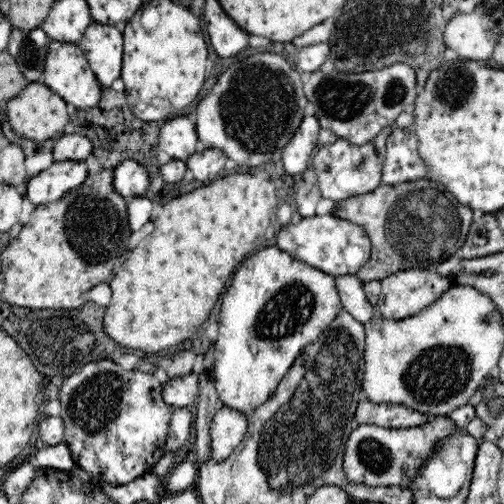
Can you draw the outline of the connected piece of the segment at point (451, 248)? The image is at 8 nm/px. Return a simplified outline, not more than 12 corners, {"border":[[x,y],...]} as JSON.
{"border":[[424,178],[337,202],[362,284],[457,254],[473,211]]}

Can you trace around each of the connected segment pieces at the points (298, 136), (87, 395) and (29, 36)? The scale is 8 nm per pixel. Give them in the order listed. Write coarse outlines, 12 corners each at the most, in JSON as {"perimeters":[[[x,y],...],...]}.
{"perimeters":[[[302,119],[281,152],[287,174],[310,166],[318,146],[320,123]],[[90,362],[60,389],[63,440],[98,483],[167,451],[152,373]],[[13,29],[6,49],[28,83],[44,83],[51,41]]]}

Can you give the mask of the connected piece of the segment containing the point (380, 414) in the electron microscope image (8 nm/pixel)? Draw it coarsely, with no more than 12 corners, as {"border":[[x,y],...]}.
{"border":[[362,400],[355,413],[359,426],[413,428],[430,416],[406,406]]}

